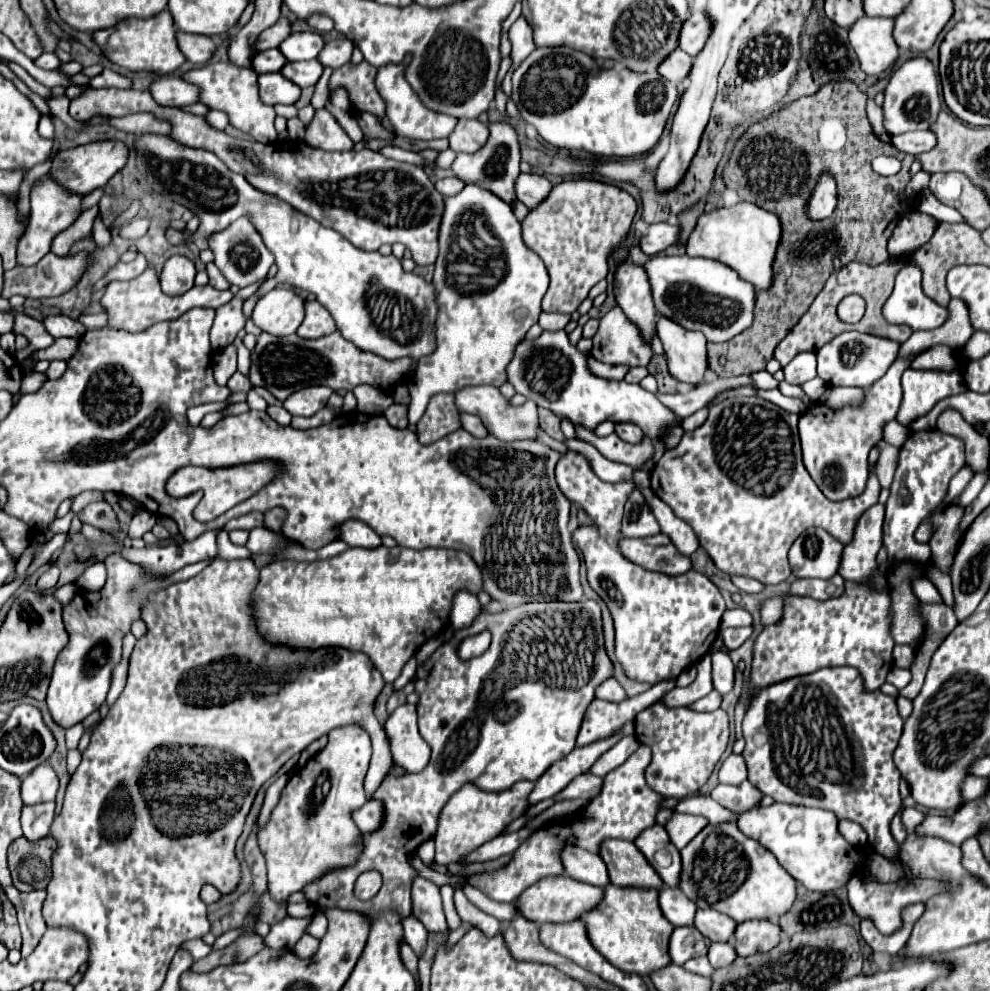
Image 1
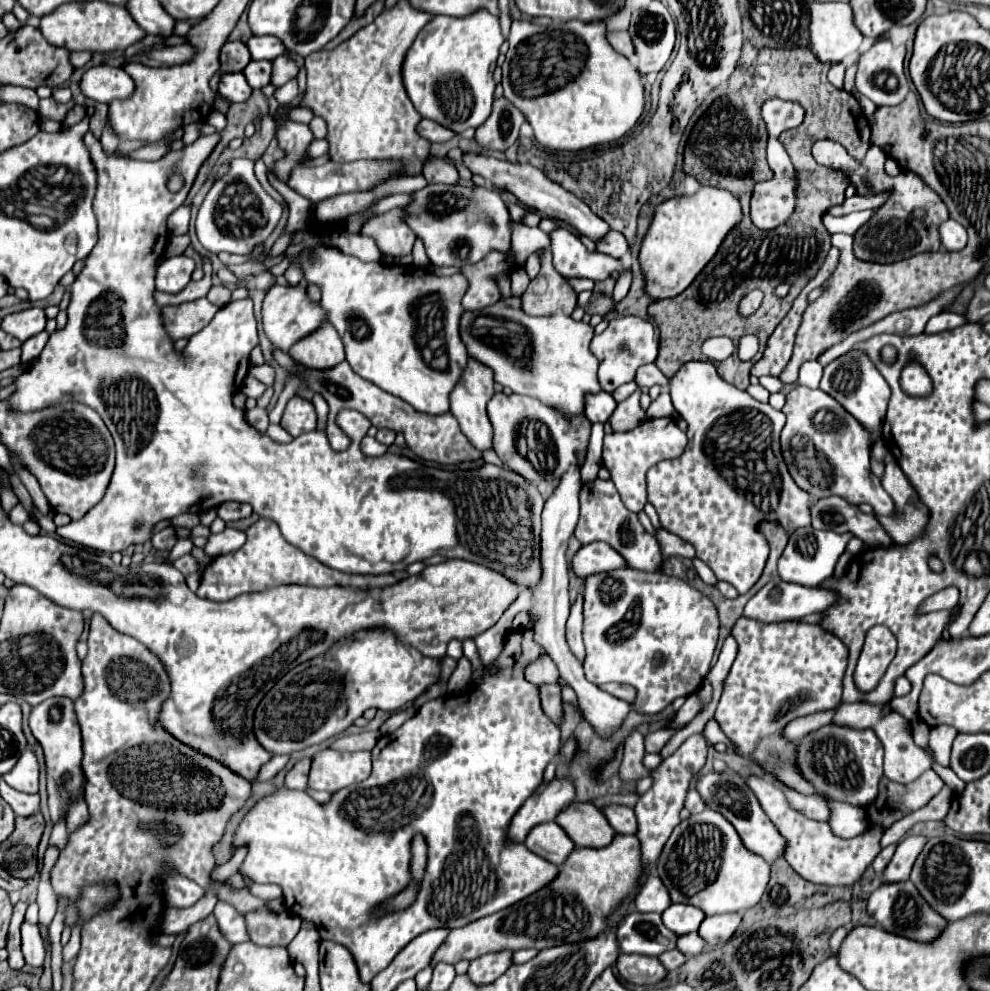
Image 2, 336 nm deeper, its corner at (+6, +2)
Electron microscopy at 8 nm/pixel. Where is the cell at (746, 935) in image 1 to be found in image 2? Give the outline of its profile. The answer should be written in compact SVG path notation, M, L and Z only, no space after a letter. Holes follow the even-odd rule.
M727 913L727 915L713 915L707 917L701 927L699 935L709 943L709 945L723 945L727 943L735 931L741 925L741 915L739 913Z

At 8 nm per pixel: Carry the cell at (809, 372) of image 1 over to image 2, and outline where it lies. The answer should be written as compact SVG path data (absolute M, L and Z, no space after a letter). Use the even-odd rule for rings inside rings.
M817 361L803 363L799 367L799 379L797 379L797 383L799 385L805 385L809 389L817 389L819 387L819 381L821 381L821 373L823 373L823 367Z

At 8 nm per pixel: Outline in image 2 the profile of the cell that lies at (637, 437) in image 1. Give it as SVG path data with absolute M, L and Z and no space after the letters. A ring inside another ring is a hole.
M605 391L587 395L585 399L585 415L591 423L607 423L615 407L617 407L615 399L611 397L611 393L605 393Z

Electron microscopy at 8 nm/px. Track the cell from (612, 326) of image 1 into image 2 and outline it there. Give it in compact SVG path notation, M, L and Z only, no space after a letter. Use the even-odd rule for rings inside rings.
M623 315L617 319L611 319L607 329L593 337L589 349L599 359L599 383L603 391L613 393L619 385L633 381L635 371L639 365L651 363L657 357L657 339L655 339L655 327L651 321L645 321L635 315Z

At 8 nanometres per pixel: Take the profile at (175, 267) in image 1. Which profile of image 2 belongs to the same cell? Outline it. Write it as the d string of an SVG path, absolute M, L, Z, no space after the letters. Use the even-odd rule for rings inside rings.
M187 255L169 257L157 269L157 275L155 275L157 291L179 293L191 281L193 269L195 269L195 261L191 257Z

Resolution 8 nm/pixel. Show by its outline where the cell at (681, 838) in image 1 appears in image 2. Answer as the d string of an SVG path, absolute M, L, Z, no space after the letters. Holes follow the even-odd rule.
M615 835L613 843L603 849L575 849L549 887L543 887L499 913L487 915L449 933L445 943L433 955L431 965L439 961L455 965L461 959L471 961L485 953L503 949L547 949L595 939L607 931L609 915L621 907L621 903L635 897L635 891L643 883L643 875L645 865L641 859L641 843L635 835Z

